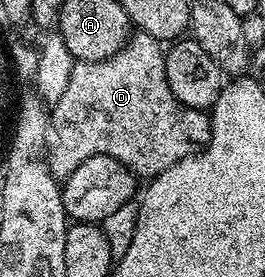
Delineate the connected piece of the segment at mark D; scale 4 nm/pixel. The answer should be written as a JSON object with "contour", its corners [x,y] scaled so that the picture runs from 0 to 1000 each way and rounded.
{"contour":[[[517,108],[419,209],[374,224],[279,227],[238,354],[196,379],[170,502],[170,570],[185,581],[200,635],[264,635],[298,614],[298,599],[313,599],[313,585],[328,585],[328,570],[415,563],[487,606],[506,635],[574,643],[660,599],[660,585],[691,585],[691,570],[736,563],[770,538],[796,498],[792,408],[691,383],[691,368],[645,339],[645,310],[630,310],[623,195],[611,148]]]}

